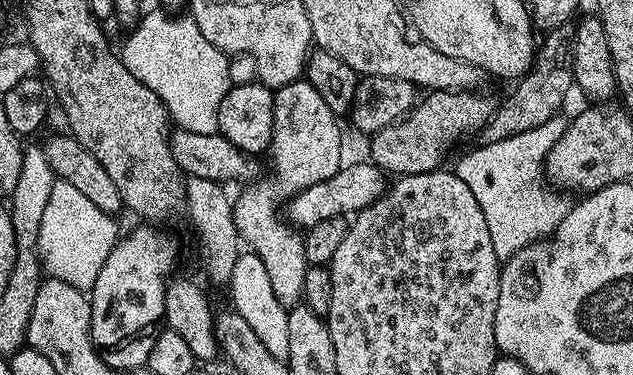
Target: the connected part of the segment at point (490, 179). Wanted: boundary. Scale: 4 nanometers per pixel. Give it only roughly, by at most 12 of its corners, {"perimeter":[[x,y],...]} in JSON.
{"perimeter":[[567,122],[479,144],[453,166],[500,260],[554,234],[569,202],[540,174]]}

